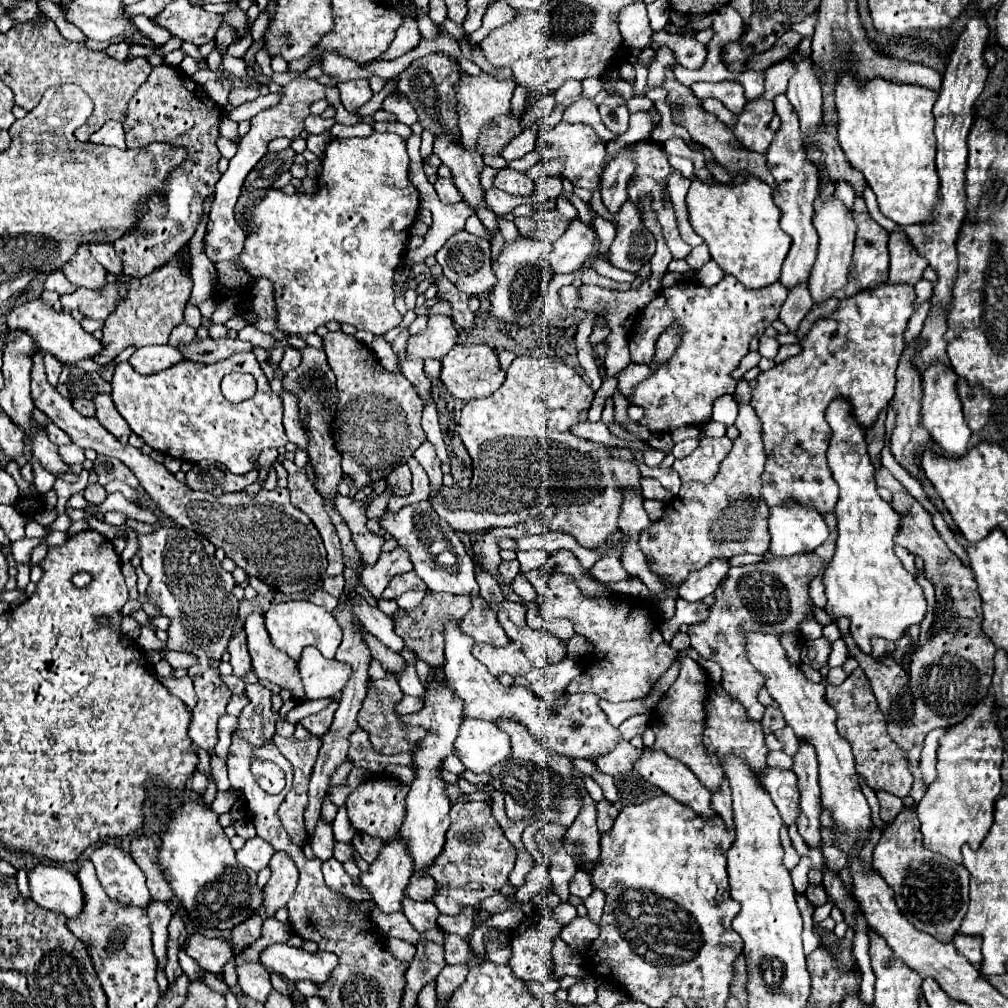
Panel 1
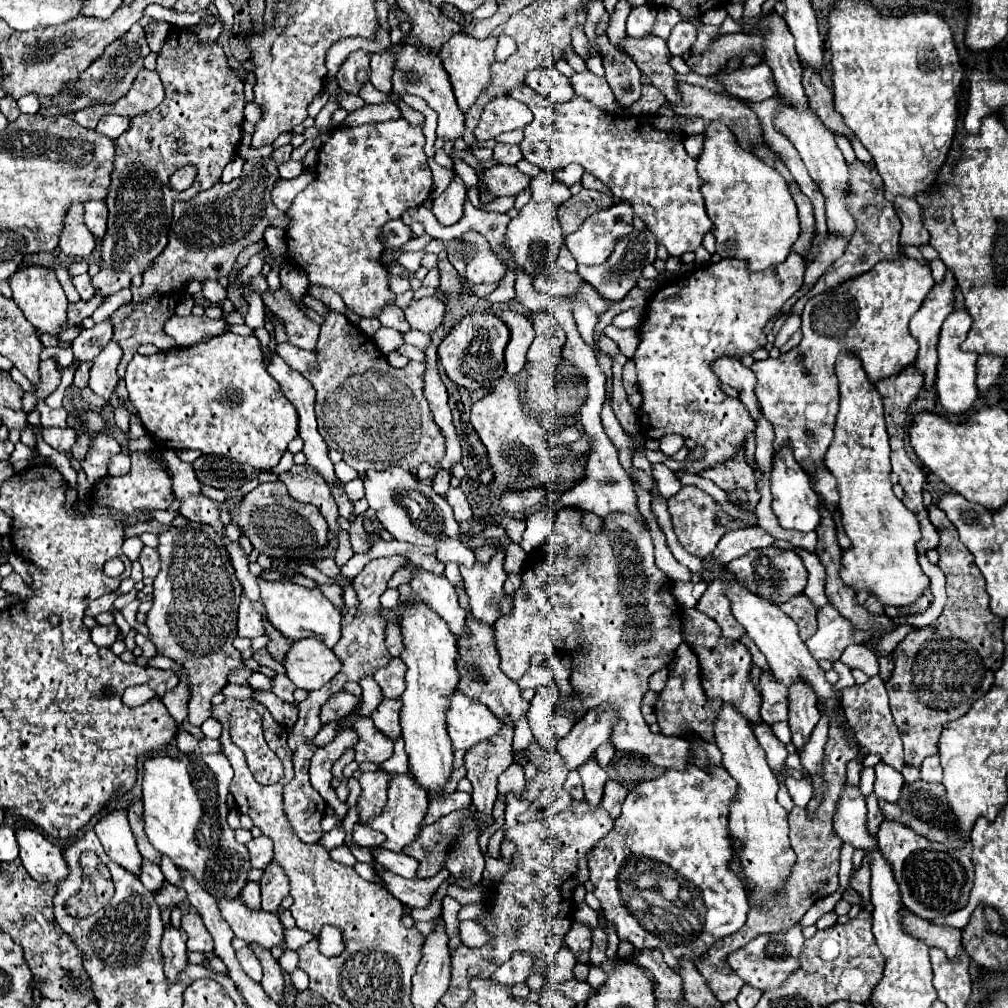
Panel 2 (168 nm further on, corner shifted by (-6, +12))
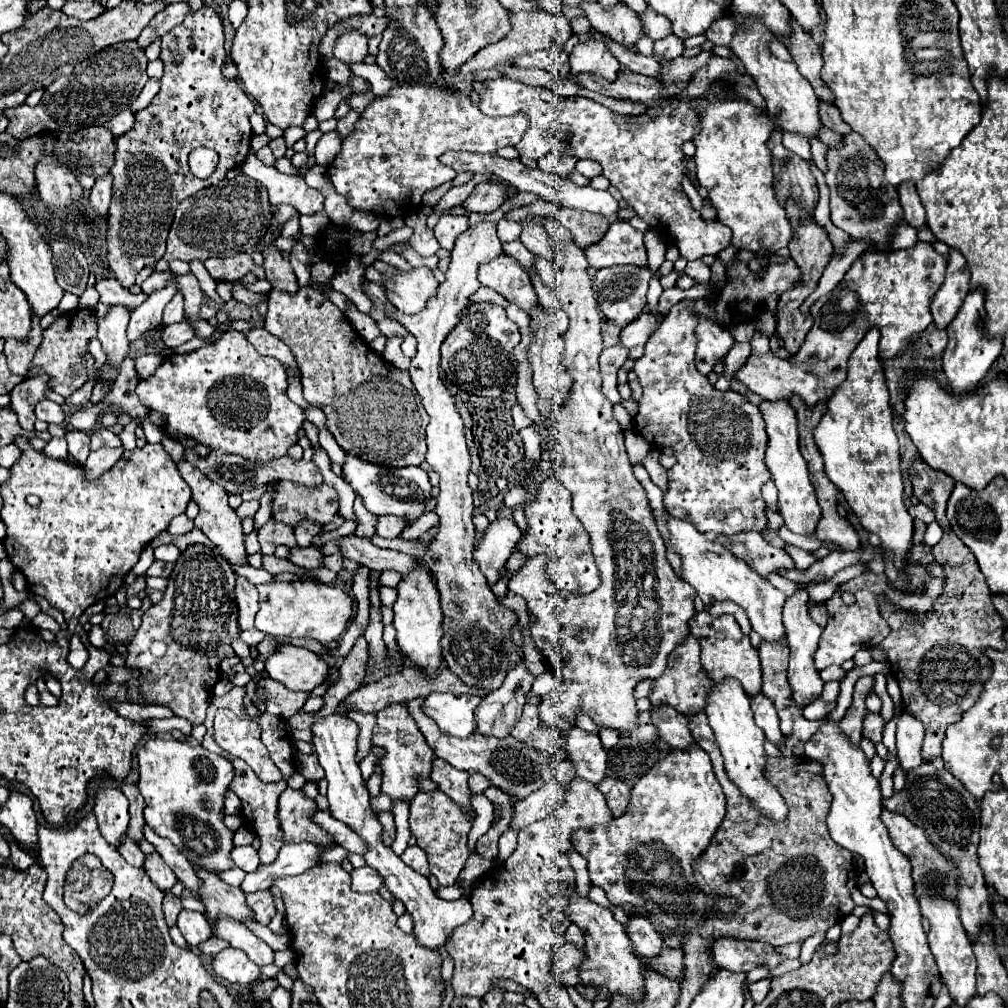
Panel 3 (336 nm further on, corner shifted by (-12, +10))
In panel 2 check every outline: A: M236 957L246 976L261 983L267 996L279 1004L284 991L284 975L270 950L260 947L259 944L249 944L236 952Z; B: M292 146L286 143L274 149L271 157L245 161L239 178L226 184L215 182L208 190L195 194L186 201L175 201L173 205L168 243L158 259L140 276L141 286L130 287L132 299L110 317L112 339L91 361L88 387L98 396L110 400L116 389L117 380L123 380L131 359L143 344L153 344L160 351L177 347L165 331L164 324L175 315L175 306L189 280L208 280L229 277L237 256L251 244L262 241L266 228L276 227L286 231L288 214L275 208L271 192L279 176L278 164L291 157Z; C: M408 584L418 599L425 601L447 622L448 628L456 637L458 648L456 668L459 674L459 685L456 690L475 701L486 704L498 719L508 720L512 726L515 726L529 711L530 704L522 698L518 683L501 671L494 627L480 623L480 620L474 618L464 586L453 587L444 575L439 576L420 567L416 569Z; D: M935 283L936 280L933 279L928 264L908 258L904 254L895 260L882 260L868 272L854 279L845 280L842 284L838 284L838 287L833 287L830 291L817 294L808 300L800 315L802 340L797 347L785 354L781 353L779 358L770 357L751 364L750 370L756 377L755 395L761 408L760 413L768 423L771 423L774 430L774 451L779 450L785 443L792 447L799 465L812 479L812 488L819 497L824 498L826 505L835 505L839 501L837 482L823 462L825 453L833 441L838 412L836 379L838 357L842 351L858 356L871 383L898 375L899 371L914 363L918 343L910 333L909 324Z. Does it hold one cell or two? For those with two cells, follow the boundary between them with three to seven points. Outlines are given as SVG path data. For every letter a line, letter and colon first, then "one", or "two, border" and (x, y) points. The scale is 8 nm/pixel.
A: two, border (247, 945), (252, 949), (260, 963), (260, 982)
B: two, border (113, 338), (122, 350), (121, 359), (117, 367), (117, 375), (120, 378)
C: two, border (455, 587), (458, 603), (465, 612), (465, 626), (467, 630), (464, 634), (456, 637)
D: one

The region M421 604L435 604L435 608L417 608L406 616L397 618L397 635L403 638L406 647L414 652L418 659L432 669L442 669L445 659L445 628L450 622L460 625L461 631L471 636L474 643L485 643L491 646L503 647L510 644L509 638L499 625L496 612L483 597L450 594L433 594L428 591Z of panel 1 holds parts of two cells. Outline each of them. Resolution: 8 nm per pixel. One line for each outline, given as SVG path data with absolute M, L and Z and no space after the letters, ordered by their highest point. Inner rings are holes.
M428 591L421 604L435 604L435 608L417 608L406 616L397 618L397 635L403 638L406 647L414 652L418 659L432 669L442 669L445 659L445 628L450 622L460 625L470 610L470 599L467 596L450 594L433 594Z
M483 597L470 598L470 610L460 624L461 631L471 636L474 643L503 647L510 644L509 638L499 625L496 612Z

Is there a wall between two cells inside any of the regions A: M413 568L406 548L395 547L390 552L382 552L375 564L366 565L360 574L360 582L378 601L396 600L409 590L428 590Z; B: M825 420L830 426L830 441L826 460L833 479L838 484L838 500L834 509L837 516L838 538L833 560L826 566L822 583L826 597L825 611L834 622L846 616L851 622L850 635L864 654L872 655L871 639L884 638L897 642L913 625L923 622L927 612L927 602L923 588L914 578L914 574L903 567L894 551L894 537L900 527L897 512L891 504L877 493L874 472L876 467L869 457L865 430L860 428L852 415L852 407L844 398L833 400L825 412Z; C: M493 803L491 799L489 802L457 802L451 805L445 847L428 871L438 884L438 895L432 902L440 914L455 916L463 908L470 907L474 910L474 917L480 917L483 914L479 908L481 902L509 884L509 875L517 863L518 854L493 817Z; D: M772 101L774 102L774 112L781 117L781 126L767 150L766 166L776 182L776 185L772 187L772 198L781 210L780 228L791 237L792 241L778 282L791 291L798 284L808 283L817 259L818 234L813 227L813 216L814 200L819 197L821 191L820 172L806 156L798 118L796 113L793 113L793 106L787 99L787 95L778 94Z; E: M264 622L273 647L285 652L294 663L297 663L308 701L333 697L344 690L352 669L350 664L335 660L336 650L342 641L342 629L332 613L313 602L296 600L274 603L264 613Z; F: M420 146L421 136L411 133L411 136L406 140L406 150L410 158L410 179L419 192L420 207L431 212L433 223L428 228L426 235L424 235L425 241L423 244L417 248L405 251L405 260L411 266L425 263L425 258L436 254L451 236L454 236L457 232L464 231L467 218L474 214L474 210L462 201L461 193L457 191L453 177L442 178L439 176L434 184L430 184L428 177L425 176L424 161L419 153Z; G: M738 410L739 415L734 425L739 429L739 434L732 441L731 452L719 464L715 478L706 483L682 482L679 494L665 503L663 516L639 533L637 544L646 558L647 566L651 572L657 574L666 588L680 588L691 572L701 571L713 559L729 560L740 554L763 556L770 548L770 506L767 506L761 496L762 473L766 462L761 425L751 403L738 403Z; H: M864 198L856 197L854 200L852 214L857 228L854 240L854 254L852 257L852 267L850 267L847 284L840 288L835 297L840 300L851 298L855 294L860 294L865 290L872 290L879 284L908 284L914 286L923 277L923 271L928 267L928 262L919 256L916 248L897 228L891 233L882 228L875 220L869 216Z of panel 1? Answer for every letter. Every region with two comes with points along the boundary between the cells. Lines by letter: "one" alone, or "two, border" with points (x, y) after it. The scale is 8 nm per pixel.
A: two, border (412, 569), (398, 573), (384, 587), (379, 596), (380, 598)
B: one
C: one
D: one
E: two, border (334, 657), (326, 657), (313, 645), (308, 645), (302, 651), (297, 663)
F: two, border (434, 184), (433, 187), (437, 196), (444, 203), (462, 201)
G: one
H: two, border (889, 233), (887, 241), (889, 265), (886, 282)

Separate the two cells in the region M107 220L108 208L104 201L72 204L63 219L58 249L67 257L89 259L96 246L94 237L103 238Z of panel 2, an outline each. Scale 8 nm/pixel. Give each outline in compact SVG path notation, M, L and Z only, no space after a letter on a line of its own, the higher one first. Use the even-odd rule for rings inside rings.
M87 201L84 203L84 222L91 235L103 238L107 229L108 208L104 201Z
M74 203L67 209L63 228L59 233L58 249L67 257L89 259L95 248L96 239L84 222L84 203Z

